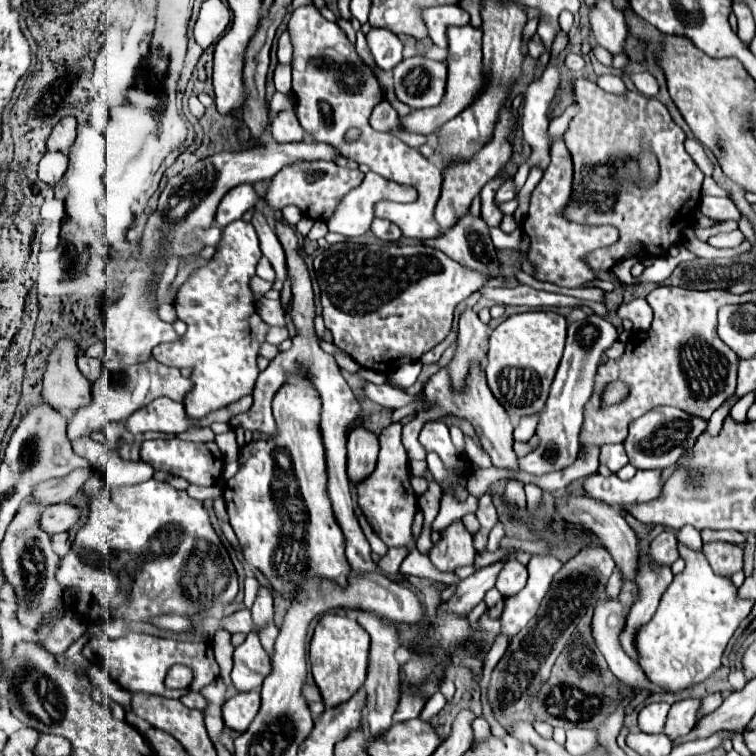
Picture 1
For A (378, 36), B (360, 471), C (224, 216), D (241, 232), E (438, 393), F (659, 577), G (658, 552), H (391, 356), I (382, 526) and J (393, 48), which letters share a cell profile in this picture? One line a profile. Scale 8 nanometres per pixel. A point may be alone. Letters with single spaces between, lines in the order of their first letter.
A J
B
C
D
E
F
G
H
I

